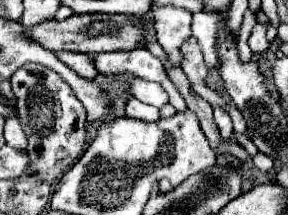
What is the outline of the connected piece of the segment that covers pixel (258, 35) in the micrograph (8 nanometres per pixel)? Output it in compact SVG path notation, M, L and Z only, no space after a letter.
M260 23L254 25L252 35L248 37L248 45L252 53L258 53L258 55L266 55L270 51L270 41L266 39L266 25L260 25Z

